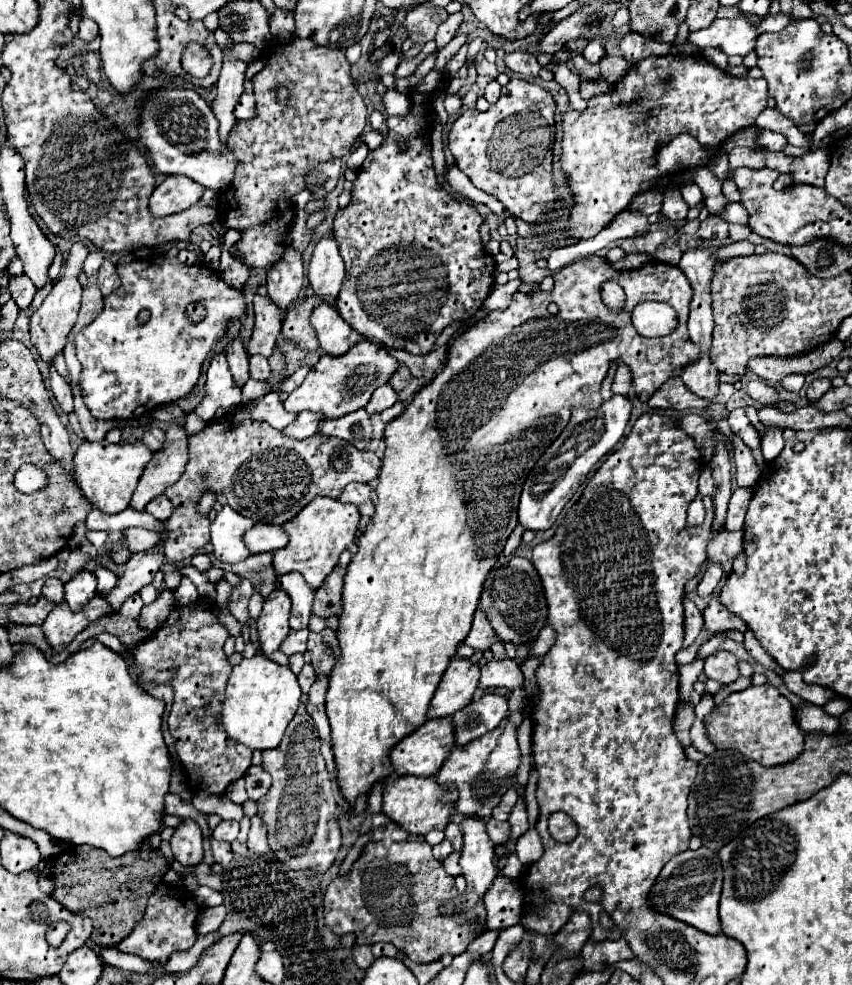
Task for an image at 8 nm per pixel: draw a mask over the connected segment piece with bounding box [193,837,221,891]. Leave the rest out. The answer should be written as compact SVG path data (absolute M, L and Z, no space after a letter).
M205 837L205 839L203 839L203 849L205 849L205 859L203 859L201 865L195 867L193 873L199 877L199 883L201 883L201 885L207 885L207 887L211 887L211 889L221 891L221 877L215 875L215 873L211 873L211 869L209 869L209 865L213 863L213 855L211 855L211 837Z

